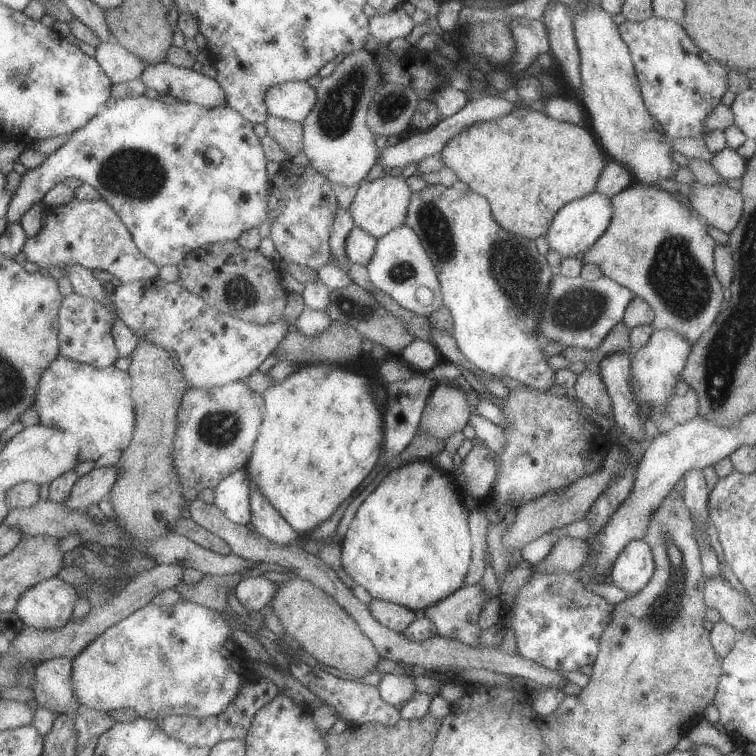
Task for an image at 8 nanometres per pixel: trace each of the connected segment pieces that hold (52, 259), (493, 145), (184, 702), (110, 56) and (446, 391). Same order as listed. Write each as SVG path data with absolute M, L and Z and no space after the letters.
M101 198L99 200L75 199L65 206L46 211L44 226L33 238L27 238L23 248L26 260L41 268L64 268L80 264L89 270L106 270L122 283L139 282L160 276L160 266L147 258L135 242L130 228L115 208Z
M514 105L511 112L507 112L505 116L499 116L497 120L485 120L485 122L477 122L477 124L471 124L463 130L459 130L453 138L449 138L445 142L445 146L441 149L440 158L445 166L450 168L455 174L457 180L461 181L463 185L467 185L473 192L477 192L487 199L490 206L491 216L495 219L495 222L501 227L517 236L534 240L539 236L545 236L547 230L549 230L549 224L553 220L553 215L564 204L571 202L572 200L581 198L591 194L595 191L595 184L597 184L597 178L606 165L608 159L602 148L587 130L583 127L577 126L577 124L571 124L569 122L559 122L552 119L550 116L545 116L542 112L535 111L533 109L521 108L521 106Z
M185 599L171 606L149 602L108 628L73 660L73 692L82 705L103 712L131 708L149 720L163 720L169 716L193 716L205 720L225 712L239 696L250 674L249 660L237 644L234 630L220 612Z
M114 38L101 46L94 47L94 51L95 60L105 69L105 74L114 84L141 80L143 72L148 68L142 58L135 56Z
M436 382L423 407L415 434L445 440L461 431L471 412L463 390Z

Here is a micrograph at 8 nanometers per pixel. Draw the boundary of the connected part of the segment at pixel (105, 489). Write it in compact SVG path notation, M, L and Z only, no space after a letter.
M118 464L93 469L80 477L67 502L63 502L63 506L85 514L89 506L97 505L103 498L109 496L118 476Z

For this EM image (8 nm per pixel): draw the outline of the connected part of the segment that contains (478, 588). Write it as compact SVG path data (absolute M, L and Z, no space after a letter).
M482 584L462 585L447 598L423 611L435 625L441 638L459 640L461 644L479 647L477 618L484 604L489 601Z

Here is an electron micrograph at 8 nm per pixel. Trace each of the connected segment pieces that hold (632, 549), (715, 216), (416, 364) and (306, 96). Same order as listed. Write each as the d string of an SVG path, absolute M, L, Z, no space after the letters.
M631 540L617 555L610 574L611 583L627 596L639 592L649 582L654 571L652 552L647 543Z
M699 181L691 184L689 204L708 226L729 234L741 216L743 198L739 191L725 186L713 184L703 186Z
M419 339L411 340L403 350L399 350L397 357L406 364L407 368L416 373L425 373L444 361L433 343Z
M295 80L269 88L265 104L270 116L303 123L317 104L317 89L309 82Z

